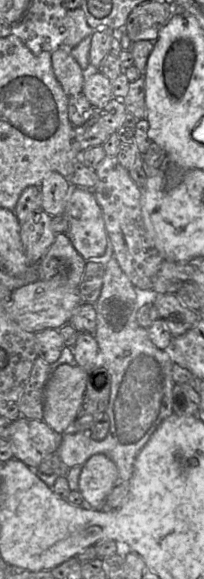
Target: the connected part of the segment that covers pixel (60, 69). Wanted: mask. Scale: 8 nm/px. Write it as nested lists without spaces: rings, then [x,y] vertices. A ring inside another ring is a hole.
[[[60,47],[52,54],[52,66],[57,80],[68,96],[82,93],[85,71],[71,55],[70,49]]]

